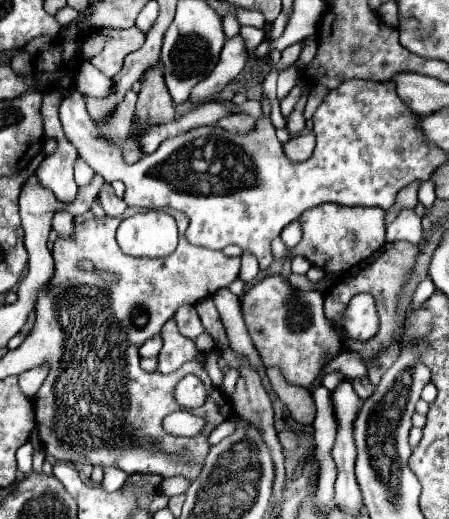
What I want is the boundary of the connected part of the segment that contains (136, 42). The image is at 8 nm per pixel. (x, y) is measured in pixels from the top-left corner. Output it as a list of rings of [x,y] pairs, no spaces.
[[[135,26],[133,28],[127,28],[127,30],[107,30],[109,32],[109,42],[105,44],[103,52],[93,56],[89,62],[99,68],[105,76],[115,76],[121,66],[123,66],[123,58],[141,48],[143,42],[145,42],[145,36],[143,32],[139,32]]]

